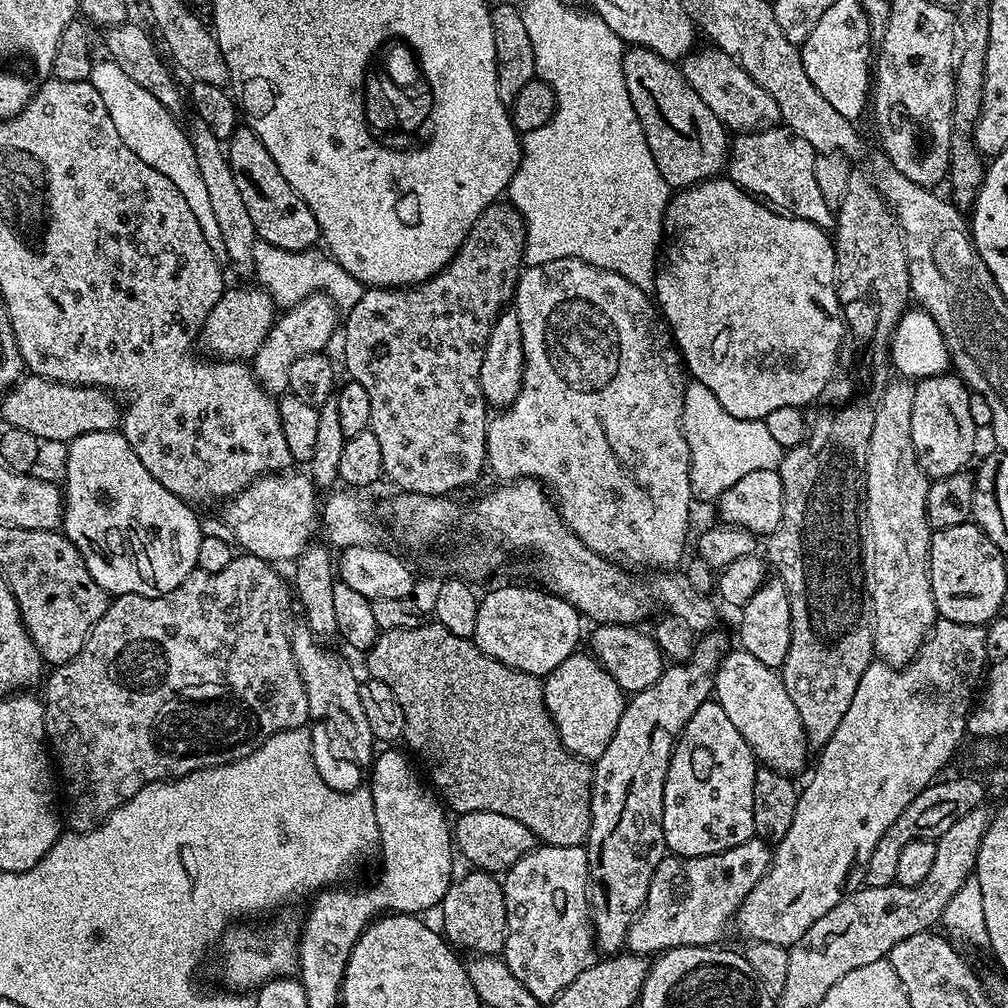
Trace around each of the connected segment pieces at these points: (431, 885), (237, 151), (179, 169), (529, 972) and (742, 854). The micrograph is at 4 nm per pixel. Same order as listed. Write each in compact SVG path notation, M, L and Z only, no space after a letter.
M391 748L377 753L370 768L372 781L368 787L378 822L378 849L382 852L384 868L377 886L363 889L362 894L370 900L376 917L387 912L417 915L428 908L439 907L454 876L451 874L454 845L445 807L435 791L424 788L423 777L418 776L413 765L410 756Z
M247 126L237 127L236 133L226 142L226 155L238 194L242 194L246 210L250 210L250 222L254 222L257 237L286 251L307 252L315 249L321 234L310 206L298 195L294 186L282 178L278 162L270 158L270 150L262 146L254 130Z
M104 58L101 64L100 61L93 63L90 83L94 90L98 90L98 94L102 94L102 102L106 102L106 110L110 110L114 130L118 130L122 142L126 142L126 146L130 146L130 150L134 150L134 154L138 154L138 158L146 162L146 166L154 166L158 174L170 178L170 182L178 186L178 191L182 198L186 198L198 226L202 226L202 234L210 250L214 250L216 256L223 257L225 251L222 234L219 233L214 206L210 204L210 193L207 192L206 185L202 182L202 173L198 170L196 146L193 137L180 129L181 121L168 113L166 106L162 106L162 102L158 102L158 98L154 98L150 90L138 86L138 82L134 82L134 78L130 78L130 74L126 74L126 70L122 70L122 66L111 59Z
M576 842L537 846L503 873L508 933L502 959L534 998L551 1002L594 963L594 929L588 907L588 853Z
M753 838L709 856L665 855L654 870L644 909L628 931L627 951L648 958L671 948L715 945L728 919L743 909L744 899L772 867L774 852L767 843L767 839Z

